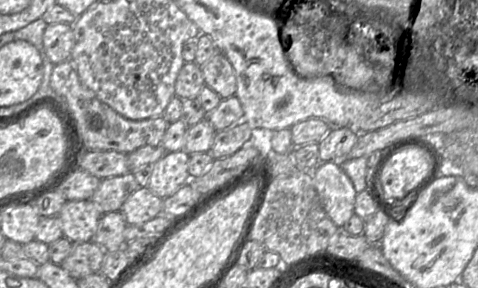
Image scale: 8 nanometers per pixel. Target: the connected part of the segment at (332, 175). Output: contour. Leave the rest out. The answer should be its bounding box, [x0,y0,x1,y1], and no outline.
[312,162,356,228]

